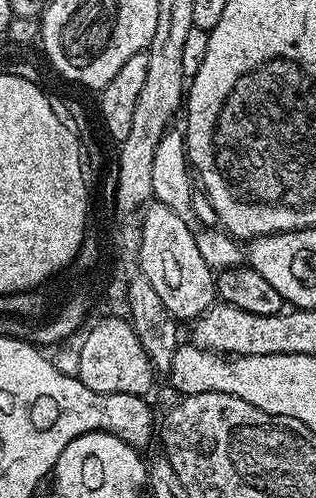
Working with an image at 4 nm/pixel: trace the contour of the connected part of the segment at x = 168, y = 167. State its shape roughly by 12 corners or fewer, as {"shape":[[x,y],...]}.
{"shape":[[166,130],[152,162],[153,198],[194,235],[217,273],[243,248],[193,212],[186,136]]}

